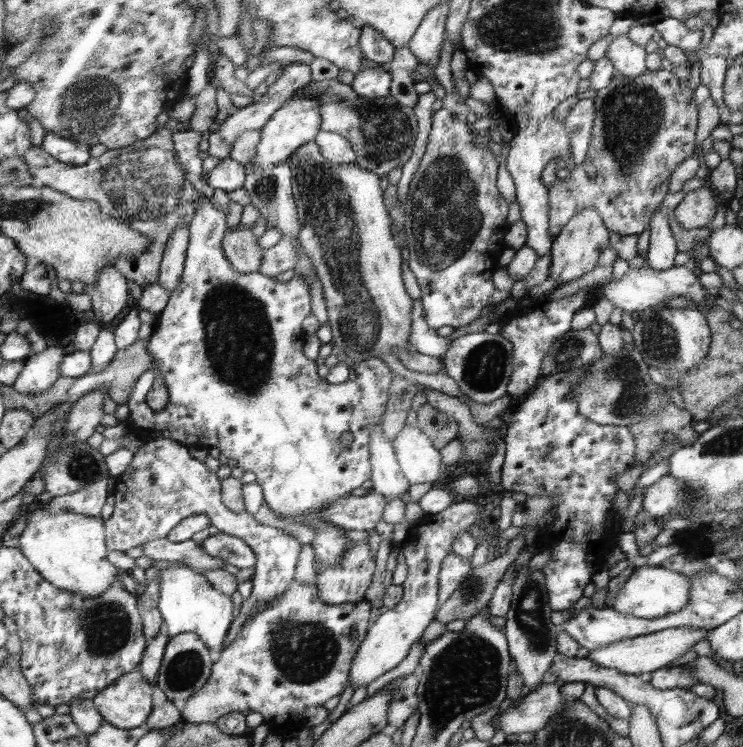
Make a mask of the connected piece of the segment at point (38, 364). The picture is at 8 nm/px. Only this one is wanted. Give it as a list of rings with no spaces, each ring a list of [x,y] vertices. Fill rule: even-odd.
[[[52,345],[25,359],[19,378],[11,385],[19,394],[39,394],[45,392],[60,378],[60,361],[64,357],[60,346]]]

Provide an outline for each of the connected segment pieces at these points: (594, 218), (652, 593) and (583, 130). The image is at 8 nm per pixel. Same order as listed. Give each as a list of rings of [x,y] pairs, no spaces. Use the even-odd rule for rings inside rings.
[[[584,209],[574,216],[553,240],[549,277],[558,280],[559,287],[563,287],[565,283],[592,271],[598,266],[600,254],[608,248],[608,229],[596,209]]]
[[[638,567],[627,578],[627,581],[616,591],[612,608],[618,612],[643,619],[657,619],[670,616],[670,613],[681,612],[690,604],[692,598],[690,578],[678,572],[658,567]]]
[[[584,98],[572,106],[564,119],[566,127],[569,128],[570,139],[572,140],[571,154],[573,154],[576,165],[584,161],[584,157],[590,148],[595,114],[594,98]]]

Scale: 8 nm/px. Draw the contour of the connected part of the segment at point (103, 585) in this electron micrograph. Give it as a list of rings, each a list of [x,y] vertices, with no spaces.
[[[44,496],[27,507],[26,526],[20,532],[19,549],[25,553],[38,573],[46,581],[60,589],[82,593],[86,597],[98,597],[118,580],[120,567],[109,560],[102,560],[108,554],[104,544],[104,524],[102,518],[75,514],[70,509],[53,514],[49,508],[49,498]]]

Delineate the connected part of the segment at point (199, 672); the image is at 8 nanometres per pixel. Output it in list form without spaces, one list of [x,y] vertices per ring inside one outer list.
[[[190,632],[170,637],[164,650],[156,686],[164,691],[170,701],[179,698],[188,701],[209,681],[214,661],[215,655],[200,635]]]

